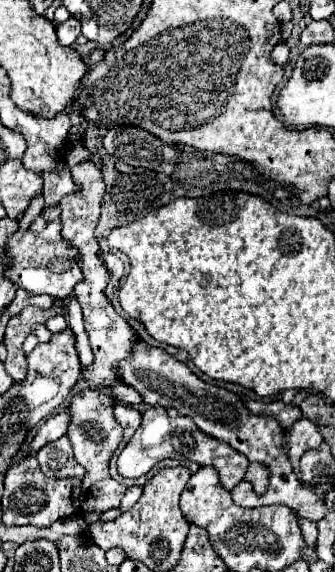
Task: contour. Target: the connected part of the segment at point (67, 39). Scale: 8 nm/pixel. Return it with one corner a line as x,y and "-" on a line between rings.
69,18
67,22
57,26
57,36
61,46
71,46
79,34
81,34
81,22
77,18

